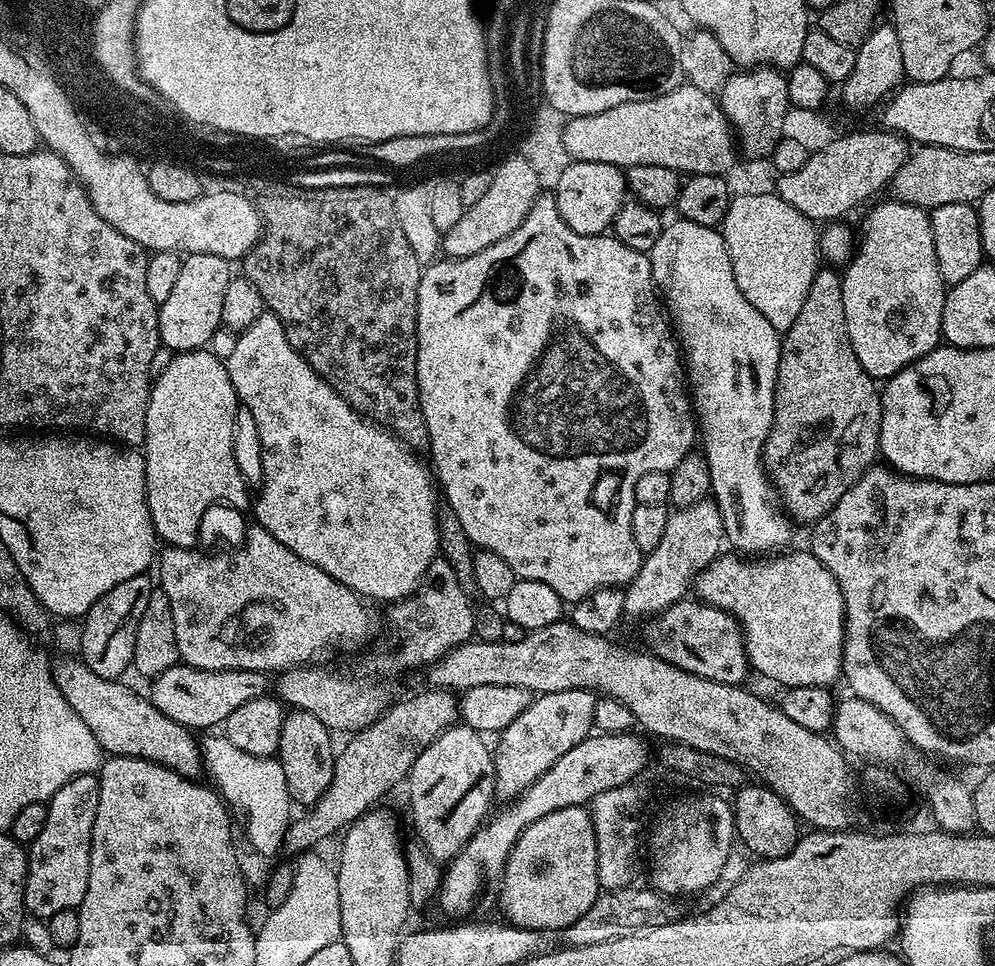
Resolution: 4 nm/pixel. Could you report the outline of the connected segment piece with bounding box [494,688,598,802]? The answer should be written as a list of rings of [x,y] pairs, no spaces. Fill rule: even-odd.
[[[571,688],[570,690],[558,690],[537,695],[531,704],[498,733],[497,744],[494,744],[494,759],[496,761],[496,793],[501,801],[511,802],[520,796],[532,785],[535,780],[542,778],[562,754],[566,754],[578,742],[585,740],[594,728],[594,714],[598,703],[597,693],[590,692],[586,688]]]

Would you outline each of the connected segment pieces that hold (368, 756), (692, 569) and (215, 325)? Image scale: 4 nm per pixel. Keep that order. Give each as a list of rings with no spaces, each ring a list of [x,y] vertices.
[[[428,690],[409,700],[393,703],[388,711],[374,721],[369,728],[363,728],[351,737],[352,740],[336,753],[334,778],[326,794],[316,804],[307,809],[301,820],[287,825],[284,834],[286,848],[293,854],[305,853],[315,849],[319,840],[332,836],[336,831],[347,829],[359,816],[369,811],[395,784],[403,785],[408,771],[414,766],[418,754],[434,742],[458,720],[458,700],[448,690]]]
[[[709,498],[694,502],[694,506],[677,508],[669,515],[666,531],[658,541],[658,546],[644,556],[638,574],[623,589],[624,611],[629,617],[657,616],[674,602],[685,599],[693,587],[697,575],[710,566],[725,547],[726,537],[722,514],[716,501]]]
[[[218,254],[185,255],[182,259],[182,270],[166,302],[158,305],[158,334],[161,345],[169,348],[169,353],[198,352],[209,347],[212,335],[221,331],[222,297],[226,295],[226,286],[230,286],[234,275],[233,265],[226,258],[218,258]]]

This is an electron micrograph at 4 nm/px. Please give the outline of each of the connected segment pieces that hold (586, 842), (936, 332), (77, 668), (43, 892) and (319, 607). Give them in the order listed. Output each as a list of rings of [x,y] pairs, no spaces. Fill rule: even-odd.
[[[587,807],[563,808],[538,818],[520,835],[518,842],[510,850],[510,858],[504,867],[504,874],[498,881],[500,887],[500,908],[504,911],[503,919],[515,928],[530,930],[563,930],[569,928],[590,906],[594,906],[602,889],[598,878],[598,850],[596,835],[592,825],[592,814]]]
[[[888,198],[885,204],[877,208],[867,209],[868,217],[864,220],[864,237],[859,237],[858,247],[852,253],[842,272],[842,310],[846,314],[846,330],[850,334],[850,346],[854,346],[854,354],[858,354],[858,362],[862,362],[862,370],[870,374],[877,382],[886,382],[894,374],[898,374],[906,366],[910,366],[918,358],[930,354],[941,343],[942,337],[942,306],[946,295],[946,285],[942,274],[938,274],[938,258],[934,254],[934,230],[929,209],[919,208],[913,204],[904,204],[895,198]]]
[[[79,658],[64,659],[68,660],[55,661],[52,664],[54,682],[58,686],[58,690],[62,690],[62,698],[66,698],[66,702],[70,702],[70,710],[74,710],[78,714],[78,718],[82,718],[82,722],[86,722],[86,726],[90,726],[90,734],[94,734],[94,738],[98,738],[98,742],[104,747],[105,753],[109,757],[133,756],[143,758],[143,760],[153,760],[189,778],[201,775],[202,748],[198,740],[192,737],[195,735],[189,729],[166,718],[166,714],[162,714],[162,710],[155,708],[147,695],[139,696],[130,685],[124,684],[125,682],[98,678],[98,674],[94,674],[94,670],[90,670],[90,666],[86,666],[84,661]]]
[[[82,774],[70,778],[66,786],[55,792],[47,801],[48,813],[42,834],[27,845],[28,873],[24,883],[24,911],[29,917],[37,916],[47,922],[61,910],[79,909],[90,882],[90,842],[94,818],[98,814],[100,777]]]
[[[259,526],[249,527],[244,535],[244,543],[239,545],[229,556],[207,556],[196,548],[174,548],[165,547],[158,556],[158,568],[160,564],[160,580],[158,576],[159,591],[166,594],[170,602],[170,614],[174,614],[174,638],[178,642],[178,654],[180,660],[189,664],[191,668],[198,670],[210,670],[211,672],[221,672],[222,670],[254,670],[265,674],[279,674],[290,668],[302,668],[311,665],[313,662],[320,662],[327,652],[332,652],[335,648],[340,648],[343,644],[360,644],[372,632],[372,616],[368,613],[369,605],[365,603],[356,593],[351,592],[342,582],[330,578],[326,570],[318,570],[310,562],[298,558],[294,550],[282,546],[274,534],[270,534],[265,528]]]

